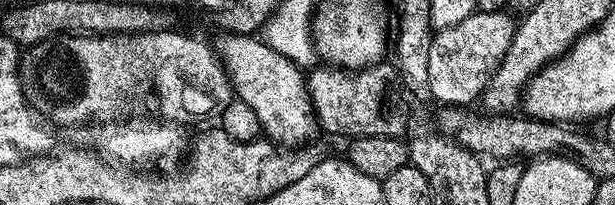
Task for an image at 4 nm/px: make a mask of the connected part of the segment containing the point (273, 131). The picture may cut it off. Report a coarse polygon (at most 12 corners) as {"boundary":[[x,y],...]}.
{"boundary":[[258,37],[213,49],[262,133],[320,133],[304,71]]}

